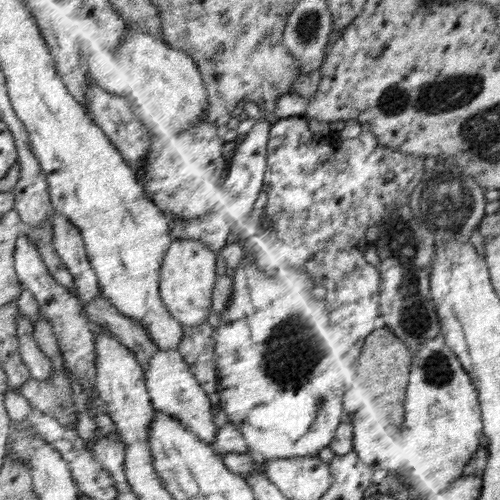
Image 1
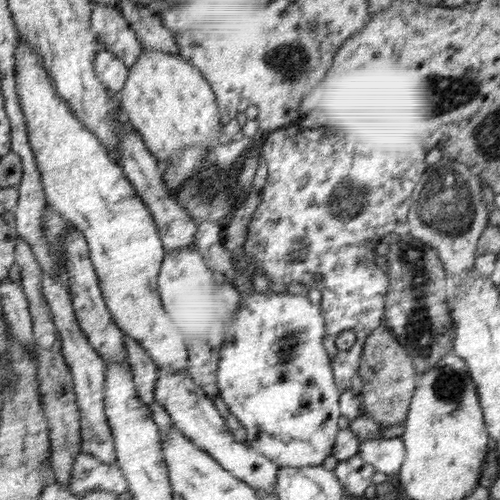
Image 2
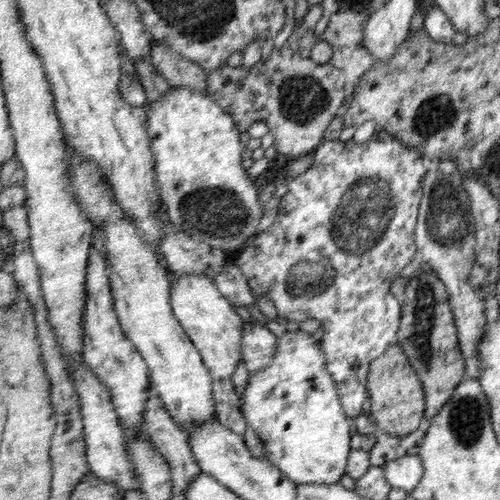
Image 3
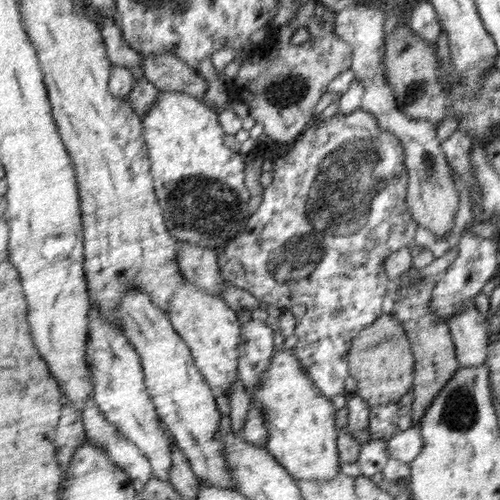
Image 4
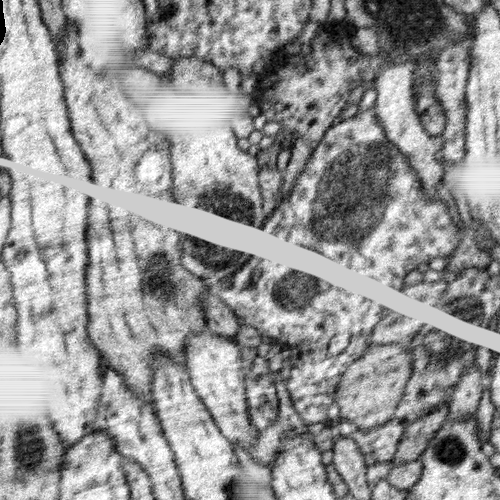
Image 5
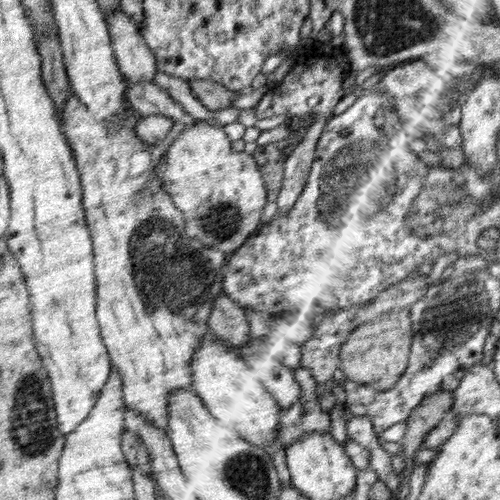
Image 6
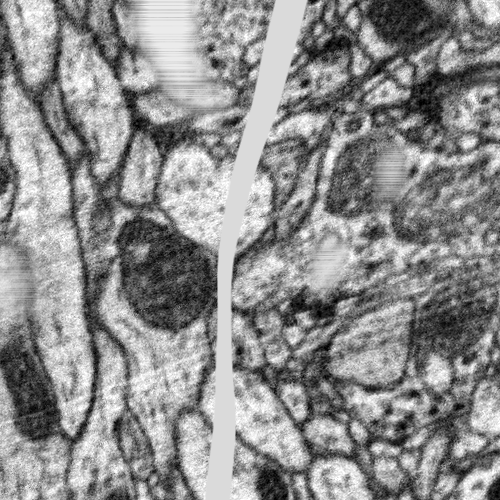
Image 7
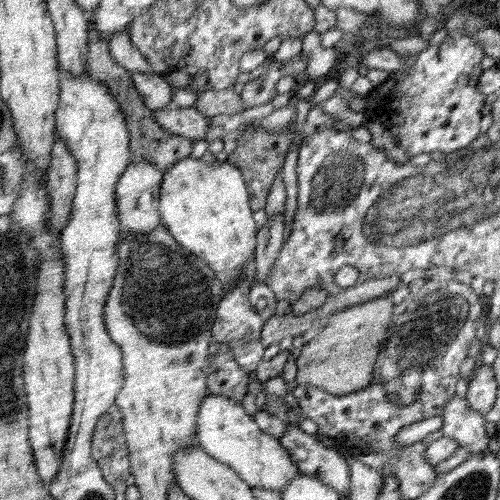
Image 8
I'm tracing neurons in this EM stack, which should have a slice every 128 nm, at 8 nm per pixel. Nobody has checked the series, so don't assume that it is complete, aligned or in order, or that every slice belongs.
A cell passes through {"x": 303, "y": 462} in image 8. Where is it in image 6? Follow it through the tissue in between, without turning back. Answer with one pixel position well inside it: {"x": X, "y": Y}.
{"x": 303, "y": 417}

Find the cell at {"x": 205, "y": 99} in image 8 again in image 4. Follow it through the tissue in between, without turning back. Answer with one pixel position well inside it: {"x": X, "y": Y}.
{"x": 167, "y": 72}

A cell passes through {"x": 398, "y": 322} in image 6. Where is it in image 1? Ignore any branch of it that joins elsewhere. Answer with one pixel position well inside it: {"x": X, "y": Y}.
{"x": 384, "y": 369}

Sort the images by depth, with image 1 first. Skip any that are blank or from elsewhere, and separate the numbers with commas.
1, 2, 3, 4, 5, 6, 7, 8

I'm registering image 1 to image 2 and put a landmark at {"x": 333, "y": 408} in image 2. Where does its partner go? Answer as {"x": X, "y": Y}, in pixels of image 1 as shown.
{"x": 335, "y": 408}

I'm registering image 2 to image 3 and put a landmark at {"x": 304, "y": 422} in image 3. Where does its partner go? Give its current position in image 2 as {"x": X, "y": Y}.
{"x": 293, "y": 407}

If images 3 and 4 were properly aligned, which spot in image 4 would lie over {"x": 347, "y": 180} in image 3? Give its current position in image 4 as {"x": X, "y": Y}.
{"x": 331, "y": 160}

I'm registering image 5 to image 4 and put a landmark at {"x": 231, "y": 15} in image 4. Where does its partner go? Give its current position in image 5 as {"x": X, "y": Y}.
{"x": 248, "y": 14}

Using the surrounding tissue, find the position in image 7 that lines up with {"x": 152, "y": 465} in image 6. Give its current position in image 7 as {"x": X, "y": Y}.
{"x": 149, "y": 458}

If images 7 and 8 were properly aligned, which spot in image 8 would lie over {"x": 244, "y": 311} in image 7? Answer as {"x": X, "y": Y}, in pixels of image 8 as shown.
{"x": 231, "y": 325}

